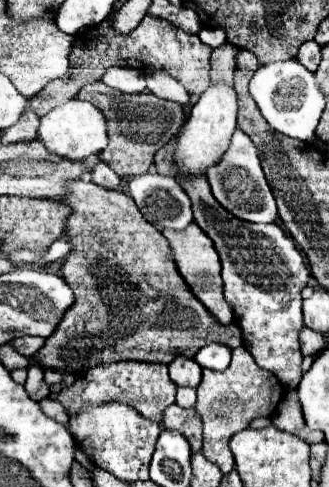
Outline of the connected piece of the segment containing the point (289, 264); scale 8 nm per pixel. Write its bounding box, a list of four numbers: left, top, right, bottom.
[180,177,310,389]

